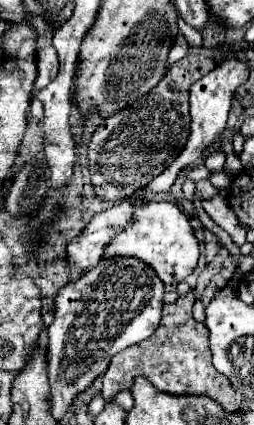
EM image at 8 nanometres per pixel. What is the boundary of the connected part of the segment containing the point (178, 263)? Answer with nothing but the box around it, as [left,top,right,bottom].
[105,201,199,283]

